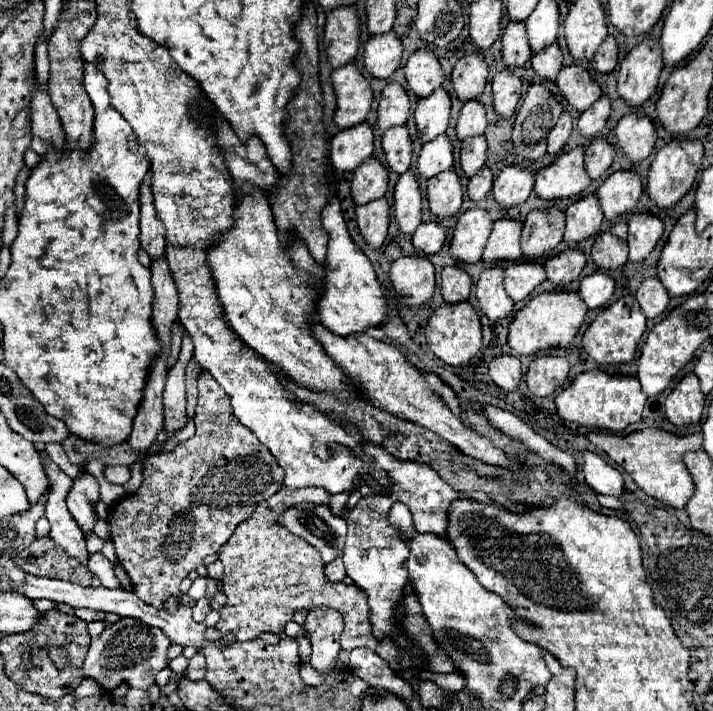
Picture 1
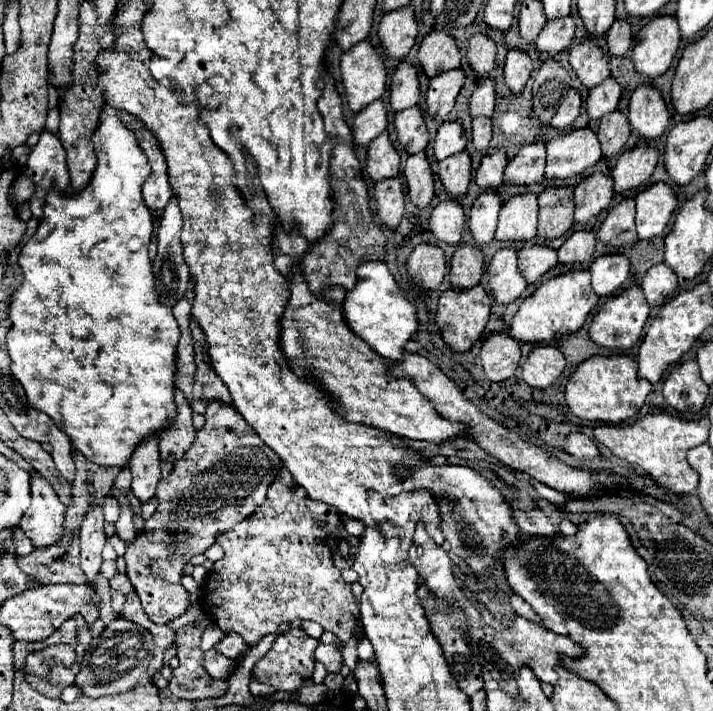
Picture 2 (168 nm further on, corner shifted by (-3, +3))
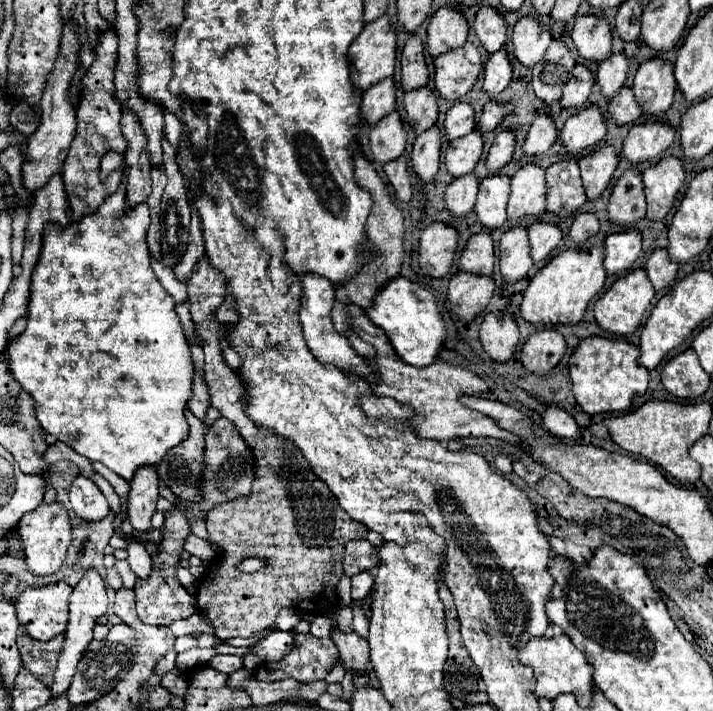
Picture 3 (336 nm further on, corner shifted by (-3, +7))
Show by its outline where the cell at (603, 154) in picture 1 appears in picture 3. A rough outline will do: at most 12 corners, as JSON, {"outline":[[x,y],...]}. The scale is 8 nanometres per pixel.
{"outline":[[630,87],[608,107],[616,125],[634,125],[640,117]]}

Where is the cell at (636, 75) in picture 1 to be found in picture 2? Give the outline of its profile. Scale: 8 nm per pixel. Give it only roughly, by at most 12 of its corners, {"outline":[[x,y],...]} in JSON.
{"outline":[[674,15],[636,35],[634,67],[648,79],[668,71],[680,45]]}

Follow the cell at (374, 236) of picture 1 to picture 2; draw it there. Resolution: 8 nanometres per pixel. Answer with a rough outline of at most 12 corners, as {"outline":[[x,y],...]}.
{"outline":[[400,177],[378,181],[374,199],[382,223],[396,229],[404,215]]}

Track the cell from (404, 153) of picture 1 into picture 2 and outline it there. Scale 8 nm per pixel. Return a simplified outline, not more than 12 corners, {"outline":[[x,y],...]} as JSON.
{"outline":[[420,105],[396,113],[398,141],[410,155],[426,149]]}

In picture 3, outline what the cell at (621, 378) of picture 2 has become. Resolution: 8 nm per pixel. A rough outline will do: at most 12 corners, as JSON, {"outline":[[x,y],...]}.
{"outline":[[588,337],[570,381],[586,413],[622,413],[648,371],[626,339]]}

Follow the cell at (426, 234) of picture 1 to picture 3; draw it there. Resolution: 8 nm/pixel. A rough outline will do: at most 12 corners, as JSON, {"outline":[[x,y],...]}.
{"outline":[[474,173],[454,179],[444,195],[446,211],[464,217],[474,209]]}

